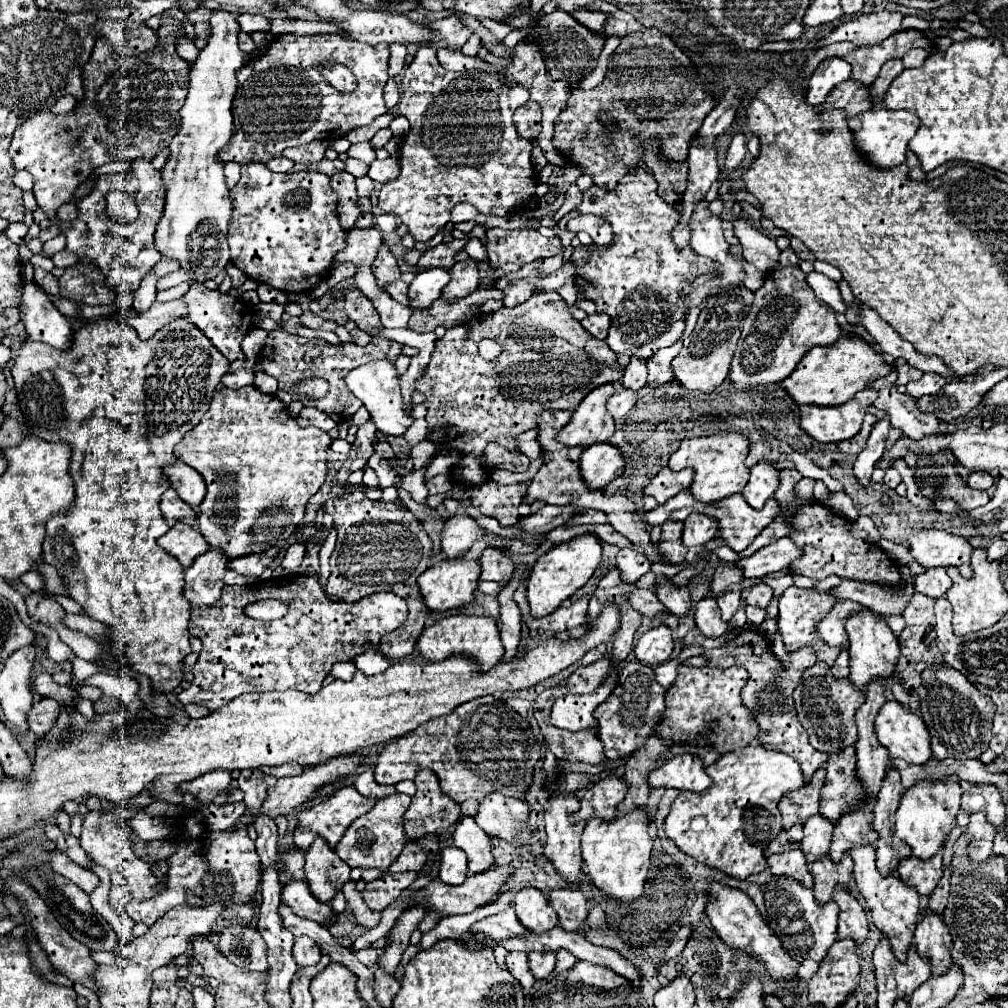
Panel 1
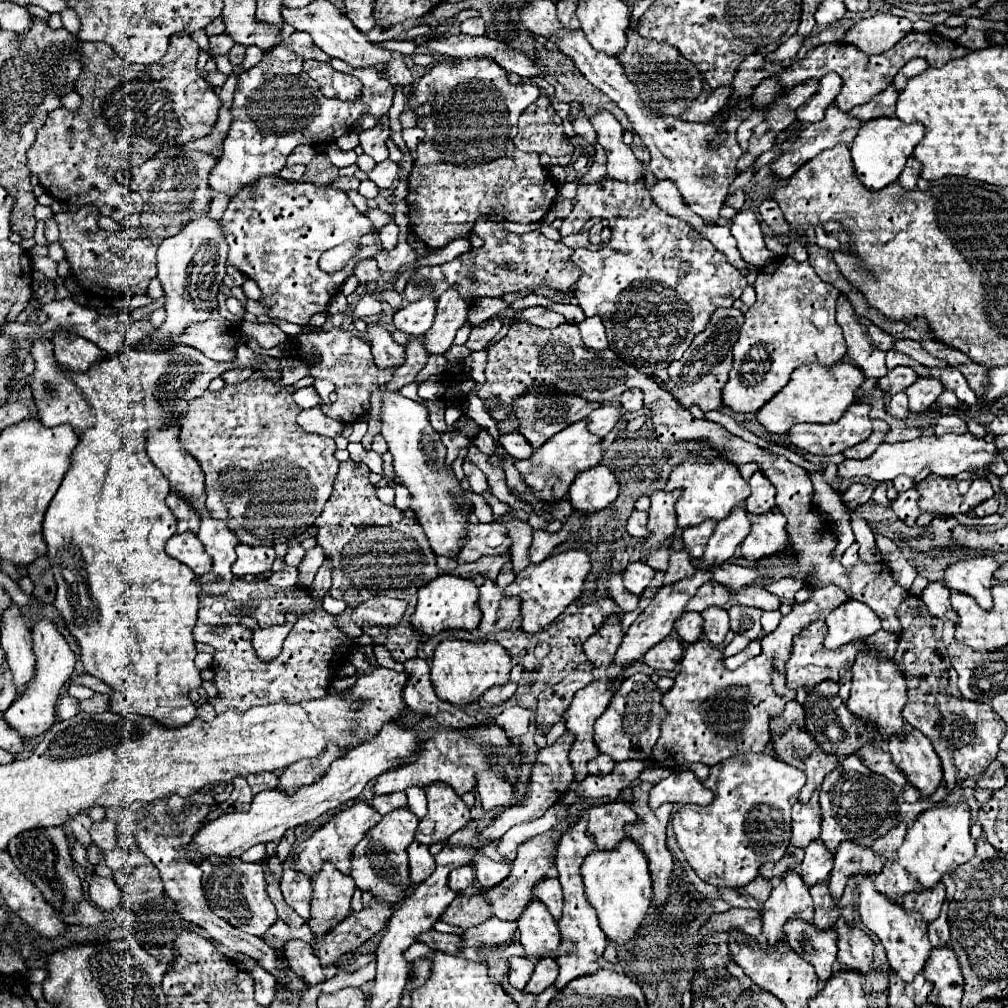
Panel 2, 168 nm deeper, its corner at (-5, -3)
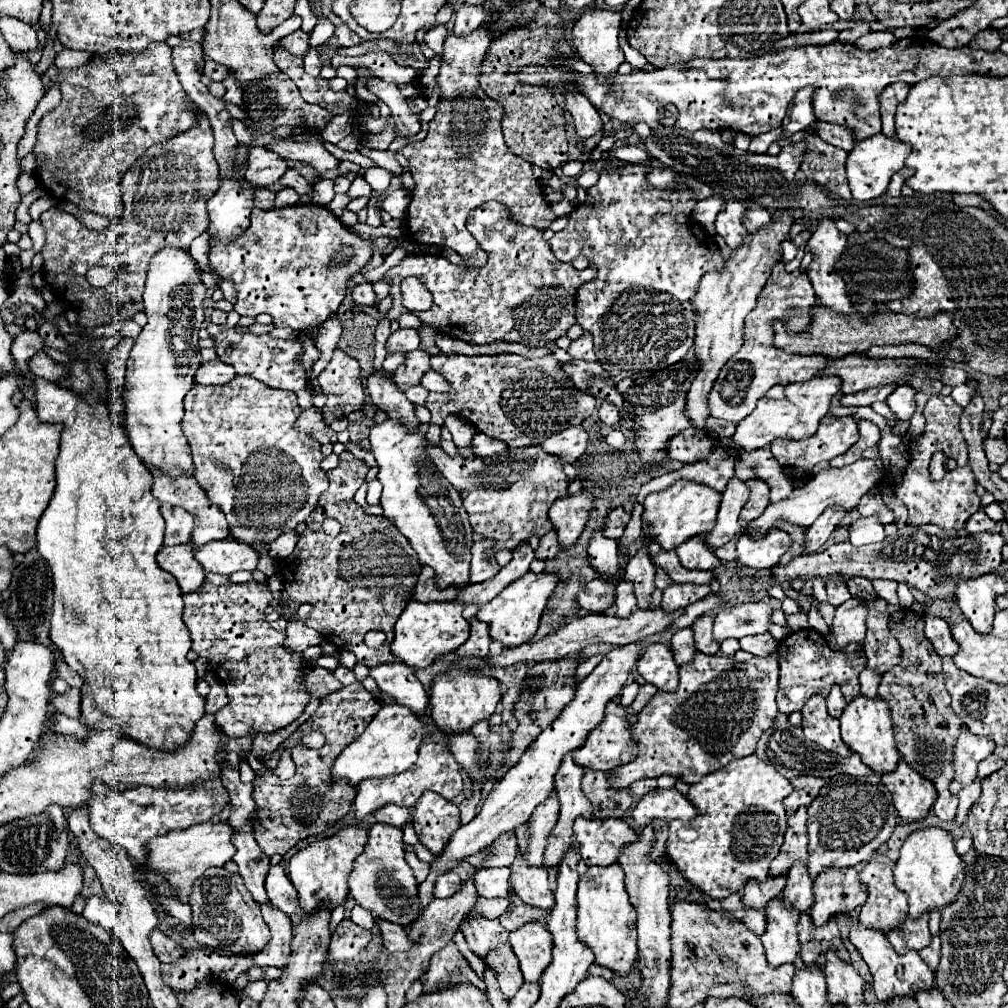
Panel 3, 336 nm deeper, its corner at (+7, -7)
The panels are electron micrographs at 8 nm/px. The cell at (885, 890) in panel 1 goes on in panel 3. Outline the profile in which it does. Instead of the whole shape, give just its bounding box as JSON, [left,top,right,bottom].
[849,922,935,1002]

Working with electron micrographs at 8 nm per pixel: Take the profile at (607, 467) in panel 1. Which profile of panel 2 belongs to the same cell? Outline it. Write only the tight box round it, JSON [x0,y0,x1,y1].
[569,466,619,514]

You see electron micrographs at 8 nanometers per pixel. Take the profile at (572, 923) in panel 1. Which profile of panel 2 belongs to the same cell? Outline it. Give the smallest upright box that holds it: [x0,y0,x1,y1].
[535,878,563,920]

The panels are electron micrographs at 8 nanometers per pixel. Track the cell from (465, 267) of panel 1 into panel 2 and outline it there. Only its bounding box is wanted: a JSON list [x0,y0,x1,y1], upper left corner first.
[421,290,467,354]

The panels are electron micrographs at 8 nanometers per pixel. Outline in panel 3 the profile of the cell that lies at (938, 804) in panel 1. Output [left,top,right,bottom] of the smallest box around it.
[893,826,965,918]

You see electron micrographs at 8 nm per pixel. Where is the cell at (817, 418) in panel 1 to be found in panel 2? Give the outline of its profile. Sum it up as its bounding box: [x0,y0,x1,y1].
[787,402,871,454]

